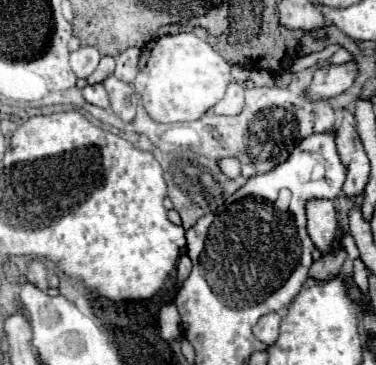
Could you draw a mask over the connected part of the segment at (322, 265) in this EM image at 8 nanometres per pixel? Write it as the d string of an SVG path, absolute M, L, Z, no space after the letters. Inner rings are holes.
M338 224L338 230L336 230L336 240L334 240L334 252L326 252L322 254L318 260L314 260L314 264L310 266L310 276L312 278L318 278L318 280L326 280L326 278L332 278L336 276L338 272L344 270L344 260L348 258L344 246L342 246L342 234L346 230Z

